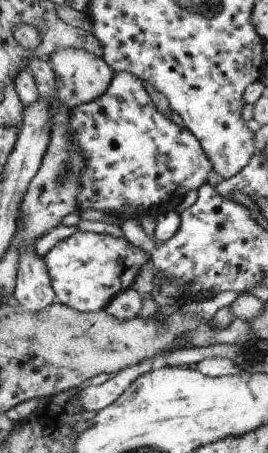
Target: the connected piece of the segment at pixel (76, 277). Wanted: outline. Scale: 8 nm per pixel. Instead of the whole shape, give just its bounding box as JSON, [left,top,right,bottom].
[42,231,148,313]

